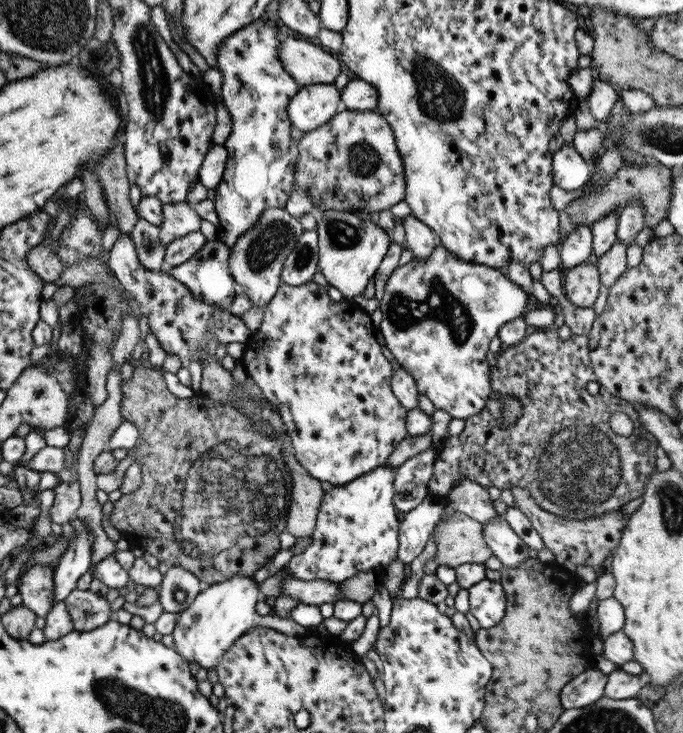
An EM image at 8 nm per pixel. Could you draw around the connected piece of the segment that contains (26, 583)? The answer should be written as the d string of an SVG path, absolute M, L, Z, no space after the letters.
M46 565L32 566L17 580L22 606L45 618L54 602L54 570Z

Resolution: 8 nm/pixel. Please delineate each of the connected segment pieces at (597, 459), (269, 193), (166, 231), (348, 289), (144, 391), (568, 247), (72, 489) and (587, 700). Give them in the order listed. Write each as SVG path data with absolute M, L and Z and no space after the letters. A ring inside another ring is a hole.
M553 329L536 330L526 336L522 342L503 348L502 353L496 356L496 364L493 364L490 370L493 396L486 400L488 404L480 410L480 414L465 420L465 428L460 434L448 436L443 440L442 446L438 448L427 495L435 498L436 501L444 502L447 507L450 492L460 480L472 480L487 489L494 486L500 491L510 489L510 486L520 486L527 489L540 508L563 516L567 520L596 518L606 512L621 509L630 501L642 497L645 492L644 486L648 484L652 472L656 470L655 452L659 446L658 439L642 426L638 419L638 411L627 401L612 396L602 386L596 396L588 392L586 389L588 382L598 383L589 358L588 339L587 336L572 333L568 340L562 342ZM496 395L514 396L522 404L522 416L516 420L516 424L510 430L502 430L502 401L496 399ZM618 410L625 412L634 421L634 436L621 437L610 428L610 416ZM640 437L650 441L649 452L638 454L634 450L634 443ZM506 458L510 458L510 470L506 470L504 466ZM514 460L516 460L516 482L512 480Z
M261 19L230 35L219 49L218 68L224 75L222 84L223 103L232 119L232 131L226 141L225 148L229 158L222 176L222 182L215 188L214 204L219 218L218 240L228 248L236 244L236 240L246 234L268 208L285 208L294 187L294 169L298 161L297 141L291 137L291 122L287 106L301 86L289 76L282 67L278 57L280 41L276 32Z
M168 202L163 204L162 212L162 224L159 227L164 246L190 232L200 231L202 219L189 202Z
M338 209L320 212L316 230L318 271L326 277L328 284L342 293L343 297L354 299L362 295L388 252L391 240L386 230L378 225L375 218L359 213L342 212Z
M143 365L143 366L135 366L135 370L132 374L132 376L126 380L122 380L122 388L120 388L120 391L122 391L122 400L120 400L120 415L122 415L122 421L124 419L128 419L138 427L138 431L140 431L140 438L138 438L138 444L139 447L136 450L135 453L135 460L142 465L142 472L140 472L140 477L142 477L141 485L138 487L138 489L134 490L131 494L128 496L122 496L120 497L120 500L117 502L114 502L114 510L112 510L111 517L110 515L106 515L107 519L110 519L112 525L116 528L116 530L120 533L122 538L124 538L130 545L131 548L133 547L140 547L144 549L145 551L148 551L150 554L152 554L159 562L164 561L167 563L168 566L176 566L184 568L186 571L192 572L195 574L195 576L200 579L202 582L207 582L208 584L216 584L216 582L224 582L224 580L230 580L234 576L239 575L240 577L252 577L256 571L260 570L262 567L264 567L281 549L280 542L279 542L279 534L282 533L287 529L287 516L289 515L289 504L291 502L290 496L292 493L292 479L290 479L290 471L288 471L288 465L286 465L286 461L284 461L284 457L282 456L282 441L280 440L274 440L270 438L264 437L264 435L259 436L258 432L254 431L252 429L253 425L258 425L260 422L254 422L250 417L246 417L246 415L242 415L236 407L232 407L230 403L220 403L220 401L214 401L210 398L208 398L204 393L197 392L195 396L190 398L178 398L170 391L168 391L168 388L166 387L166 383L163 380L164 375L161 371L158 371L158 368L152 368L151 366Z
M582 224L578 226L574 232L562 240L562 244L558 245L559 256L561 258L560 268L566 269L576 268L582 262L593 258L593 234L591 227Z
M61 481L56 487L50 489L50 493L54 495L54 505L50 510L52 523L66 524L81 508L79 481L69 483Z
M597 668L586 669L576 675L560 691L560 700L565 710L584 708L604 697L607 675Z

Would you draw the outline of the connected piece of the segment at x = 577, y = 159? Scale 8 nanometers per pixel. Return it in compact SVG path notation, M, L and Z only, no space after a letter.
M565 144L553 154L551 166L554 184L568 191L583 188L594 168L591 162L584 160L573 144Z

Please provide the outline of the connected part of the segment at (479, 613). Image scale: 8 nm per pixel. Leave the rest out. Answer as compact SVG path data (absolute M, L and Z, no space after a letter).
M481 580L469 589L469 611L482 628L493 628L506 612L506 593L500 581Z

